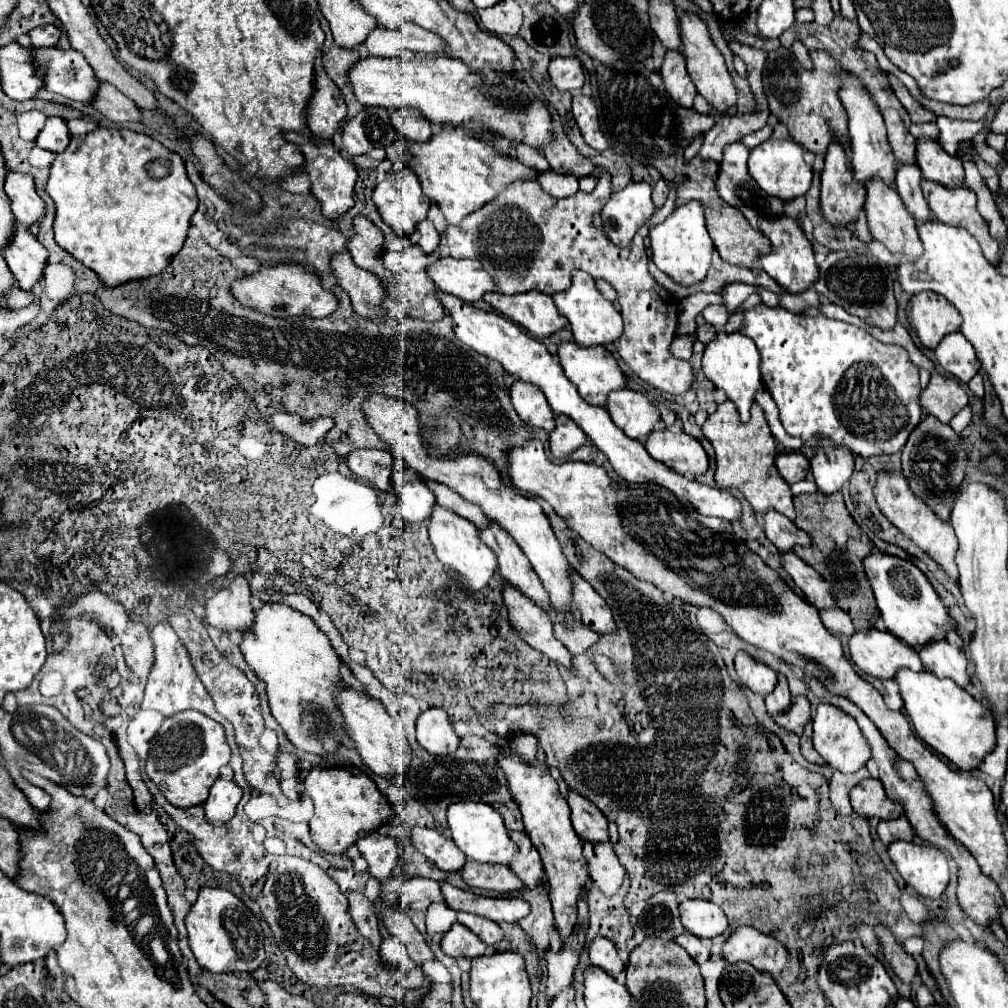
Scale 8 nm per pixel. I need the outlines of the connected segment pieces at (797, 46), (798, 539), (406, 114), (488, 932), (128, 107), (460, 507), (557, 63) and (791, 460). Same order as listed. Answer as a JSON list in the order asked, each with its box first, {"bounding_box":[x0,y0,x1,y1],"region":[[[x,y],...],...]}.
[{"bounding_box":[791,42,813,70],"region":[[[795,42],[791,48],[791,52],[796,57],[797,61],[806,69],[810,70],[813,67],[812,61],[809,57],[809,52],[807,48],[802,44],[802,42]]]},{"bounding_box":[762,510,810,552],"region":[[[768,510],[762,516],[762,522],[764,522],[764,532],[766,532],[768,540],[772,544],[776,544],[776,548],[780,552],[788,552],[796,544],[800,544],[800,546],[810,544],[810,536],[804,530],[796,528],[796,524],[790,518],[786,518],[784,514],[780,514],[776,510]]]},{"bounding_box":[392,110,432,142],"region":[[[396,110],[392,118],[396,118],[396,130],[410,140],[426,142],[432,136],[432,124],[418,110]]]},{"bounding_box":[458,912,502,946],"region":[[[458,912],[458,922],[464,924],[466,928],[470,928],[484,944],[488,946],[494,946],[496,942],[502,940],[502,928],[488,920],[488,918],[482,918],[482,916],[476,916],[476,914],[468,914],[468,912]]]},{"bounding_box":[92,82,142,122],"region":[[[100,82],[100,90],[92,106],[112,122],[142,122],[138,106],[108,82]]]},{"bounding_box":[432,482,490,528],"region":[[[432,482],[432,492],[436,494],[436,502],[438,502],[440,506],[450,508],[450,510],[454,510],[456,514],[468,518],[468,520],[474,522],[478,528],[480,528],[480,526],[488,526],[490,520],[488,520],[488,516],[480,510],[480,506],[476,506],[476,504],[464,500],[462,496],[458,496],[456,492],[452,492],[448,486],[442,486],[442,484]]]},{"bounding_box":[548,58,584,92],"region":[[[552,58],[548,76],[560,92],[576,92],[584,84],[584,72],[578,58]]]},{"bounding_box":[776,450,810,484],"region":[[[796,450],[796,452],[782,452],[776,458],[776,468],[788,484],[794,484],[806,478],[810,464],[808,464],[808,458],[800,450]]]}]

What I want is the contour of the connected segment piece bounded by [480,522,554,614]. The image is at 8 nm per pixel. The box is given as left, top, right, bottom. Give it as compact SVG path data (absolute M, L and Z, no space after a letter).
M490 522L486 530L480 530L480 536L484 544L496 554L500 576L518 590L522 590L540 608L554 614L552 606L548 606L548 592L544 590L540 578L536 576L528 558L512 540L512 536L506 530L502 530L496 522Z

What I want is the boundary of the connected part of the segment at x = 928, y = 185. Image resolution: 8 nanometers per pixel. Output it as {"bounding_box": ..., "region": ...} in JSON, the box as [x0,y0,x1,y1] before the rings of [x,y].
{"bounding_box":[922,180,1000,264],"region":[[[922,180],[924,198],[930,204],[932,214],[944,224],[954,224],[966,228],[982,246],[982,252],[988,262],[998,264],[1000,260],[1000,244],[990,236],[986,220],[980,216],[976,208],[976,194],[970,188],[950,190],[938,182]]]}

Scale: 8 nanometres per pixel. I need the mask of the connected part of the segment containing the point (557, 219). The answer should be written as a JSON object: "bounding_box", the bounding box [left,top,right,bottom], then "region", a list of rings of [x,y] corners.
{"bounding_box":[444,174,692,396],"region":[[[602,174],[592,194],[578,190],[568,198],[554,198],[542,190],[538,180],[512,182],[512,186],[506,186],[488,206],[468,214],[460,226],[446,228],[444,236],[450,256],[478,260],[484,270],[496,278],[498,292],[508,296],[528,290],[552,296],[568,290],[572,270],[584,270],[594,280],[606,280],[618,292],[618,304],[622,308],[624,334],[618,340],[622,360],[654,388],[674,396],[684,394],[692,386],[692,366],[670,354],[680,300],[658,286],[648,272],[644,248],[648,226],[642,226],[624,248],[608,242],[606,236],[592,226],[592,214],[600,212],[612,194],[610,186],[610,176]]]}

